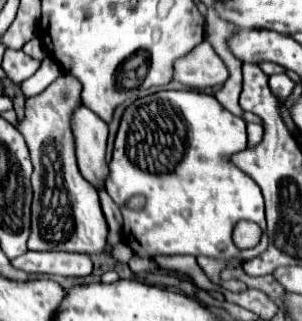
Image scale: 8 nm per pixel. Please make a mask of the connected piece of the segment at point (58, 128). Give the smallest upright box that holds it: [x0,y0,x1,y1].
[17,73,107,253]

